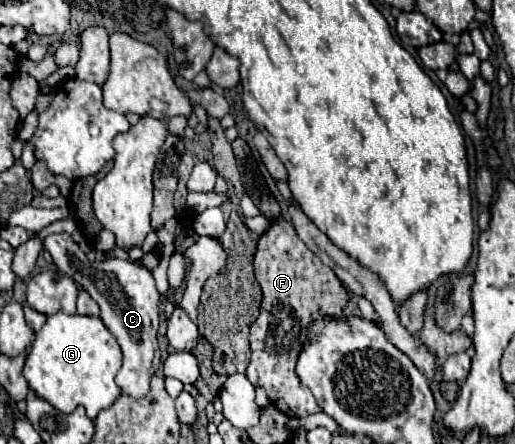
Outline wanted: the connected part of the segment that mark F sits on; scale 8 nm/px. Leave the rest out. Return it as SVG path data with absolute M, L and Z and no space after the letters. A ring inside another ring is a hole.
M286 219L272 221L270 229L260 237L254 255L254 273L258 285L262 287L262 303L256 323L250 327L252 357L246 369L246 377L254 387L264 387L268 399L282 413L290 417L314 415L320 411L320 407L316 405L310 389L302 387L294 367L298 355L302 353L304 341L308 339L308 323L324 317L344 317L350 293L334 275L334 271L322 265L322 261L304 243L300 243L292 223ZM300 247L302 255L292 255L294 251L300 251Z

